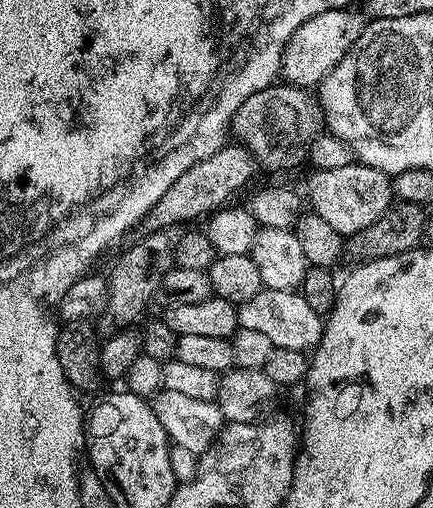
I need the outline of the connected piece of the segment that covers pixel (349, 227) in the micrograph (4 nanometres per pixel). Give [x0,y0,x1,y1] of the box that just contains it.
[305,162,393,238]

